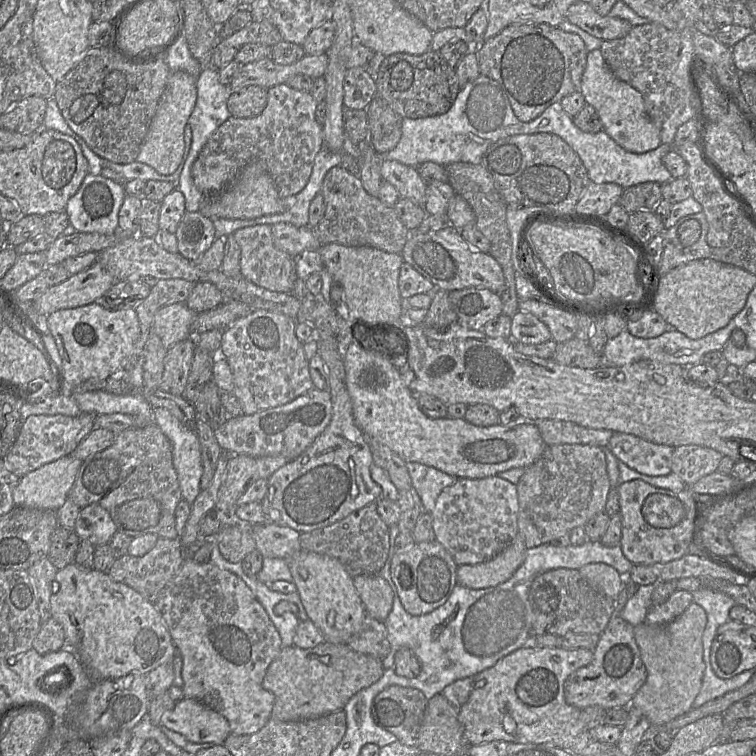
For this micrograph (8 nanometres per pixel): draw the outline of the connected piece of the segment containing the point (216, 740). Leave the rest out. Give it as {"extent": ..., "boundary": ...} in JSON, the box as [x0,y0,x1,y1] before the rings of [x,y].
{"extent":[160,697,231,745],"boundary":[[[183,697],[175,702],[173,709],[162,714],[160,724],[191,742],[223,745],[231,731],[222,714],[195,699]]]}

